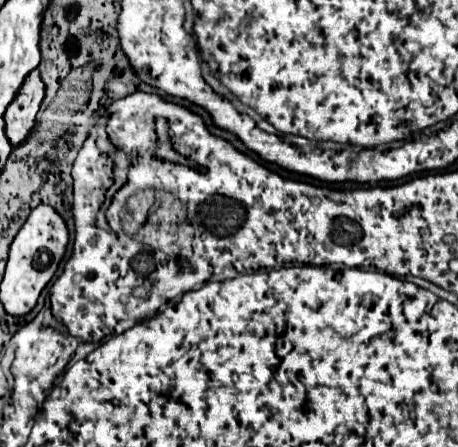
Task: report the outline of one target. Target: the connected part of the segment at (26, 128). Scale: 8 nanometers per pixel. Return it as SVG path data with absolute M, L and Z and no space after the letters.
M35 70L31 72L31 76L27 76L23 88L5 112L5 134L13 146L21 146L29 138L35 126L35 116L39 112L43 94L45 84L39 76L39 70Z

